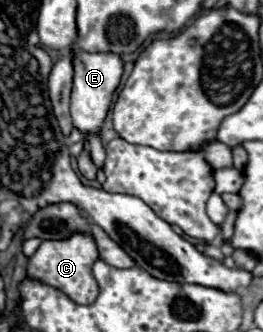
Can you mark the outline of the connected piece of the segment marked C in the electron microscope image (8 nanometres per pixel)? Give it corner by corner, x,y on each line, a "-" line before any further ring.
72,235
64,241
48,241
38,247
38,251
28,259
26,275
44,285
60,289
78,305
90,305
98,297
98,283
92,275
92,265
98,261
98,249
90,235

